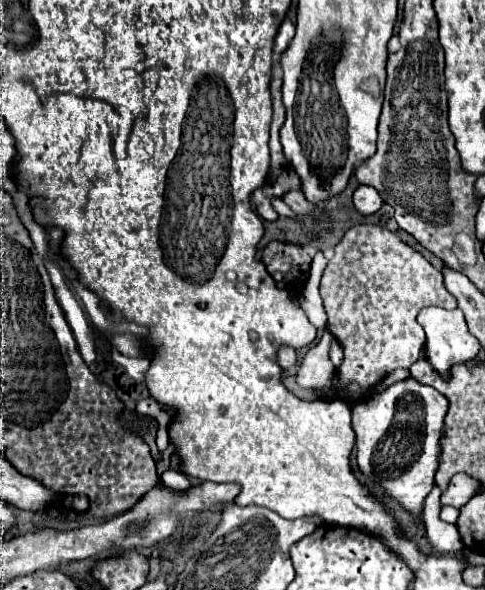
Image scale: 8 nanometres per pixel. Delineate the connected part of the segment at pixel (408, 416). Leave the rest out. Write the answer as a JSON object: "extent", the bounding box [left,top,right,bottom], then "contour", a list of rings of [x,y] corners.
{"extent":[352,377,448,515],"contour":[[[412,377],[394,383],[382,393],[352,407],[352,427],[356,433],[358,467],[366,477],[374,477],[412,515],[422,511],[426,495],[434,487],[434,473],[440,463],[440,439],[448,399],[432,387],[416,383]]]}

